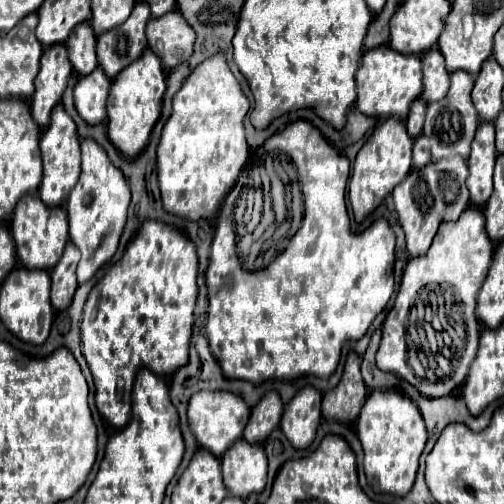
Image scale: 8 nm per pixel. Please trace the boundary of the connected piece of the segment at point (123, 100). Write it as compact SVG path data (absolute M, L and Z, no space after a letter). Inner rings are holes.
M146 51L146 53L142 53L142 57L138 61L134 61L134 65L128 65L128 69L122 73L122 77L118 77L118 81L112 81L106 131L108 131L110 141L116 145L116 149L130 159L138 157L146 149L152 127L160 117L162 99L164 99L164 91L166 91L164 73L166 71L162 69L162 63L158 61L158 57L154 57L154 53L150 53L150 51Z

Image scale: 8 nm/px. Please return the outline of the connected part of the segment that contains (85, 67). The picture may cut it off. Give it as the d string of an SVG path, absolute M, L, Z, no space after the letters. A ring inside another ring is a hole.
M90 23L78 25L78 29L74 29L74 33L70 35L66 47L68 47L70 63L78 77L84 77L98 67L98 61L94 57L94 45L96 45L96 37L94 33L90 33Z

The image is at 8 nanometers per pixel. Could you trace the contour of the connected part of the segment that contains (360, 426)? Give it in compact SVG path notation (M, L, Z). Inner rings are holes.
M372 391L360 411L356 431L364 449L364 473L368 485L378 493L392 493L398 497L408 495L418 473L418 459L428 441L418 407L400 393Z

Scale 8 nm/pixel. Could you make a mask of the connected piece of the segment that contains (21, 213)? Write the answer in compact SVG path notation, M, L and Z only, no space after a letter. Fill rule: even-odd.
M26 195L18 201L18 209L12 217L12 237L16 243L16 255L22 267L26 269L44 269L50 271L58 257L62 257L62 249L66 247L66 213L60 207L46 207L38 195Z

